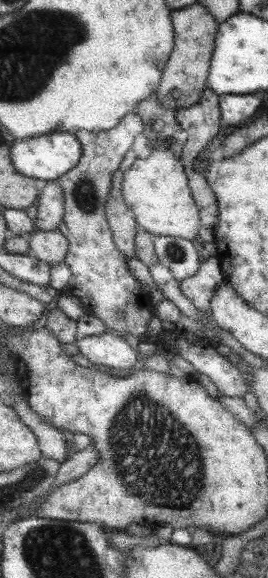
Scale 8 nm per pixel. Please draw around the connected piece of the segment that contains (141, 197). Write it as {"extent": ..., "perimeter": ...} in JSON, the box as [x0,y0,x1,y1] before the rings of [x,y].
{"extent":[121,143,200,241],"perimeter":[[[158,143],[154,144],[154,149],[147,158],[136,158],[123,172],[121,194],[124,203],[130,208],[137,225],[154,237],[167,235],[195,241],[200,222],[191,191],[188,191],[186,185],[186,175],[174,155],[168,149],[160,151],[157,145]]]}

